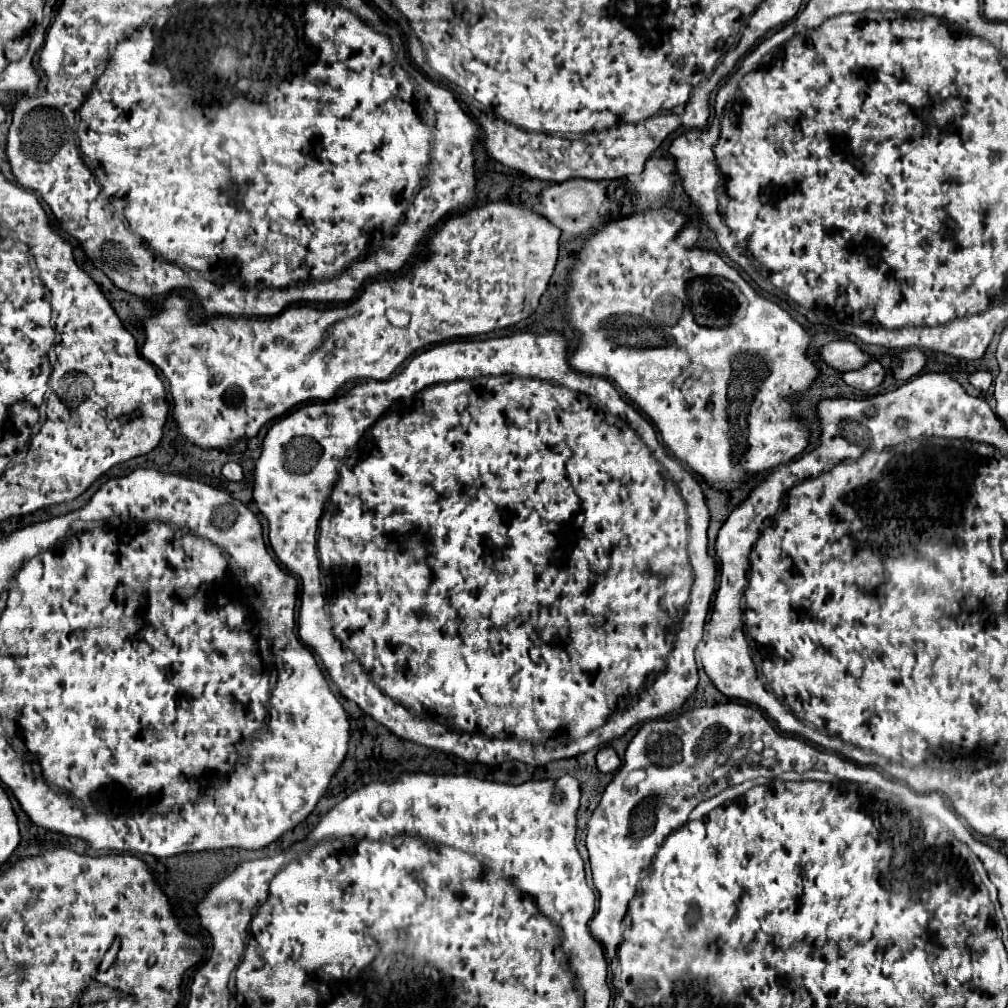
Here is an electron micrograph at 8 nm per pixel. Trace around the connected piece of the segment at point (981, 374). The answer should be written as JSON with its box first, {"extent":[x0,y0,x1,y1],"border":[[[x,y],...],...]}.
{"extent":[970,371,994,391],"border":[[[976,371],[970,375],[970,383],[980,391],[988,391],[990,385],[994,383],[994,377],[990,371]]]}

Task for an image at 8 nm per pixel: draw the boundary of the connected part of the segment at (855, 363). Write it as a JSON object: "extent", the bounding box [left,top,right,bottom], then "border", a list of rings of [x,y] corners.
{"extent":[820,341,876,371],"border":[[[832,341],[828,345],[822,347],[820,351],[822,359],[832,365],[838,371],[852,371],[852,369],[860,369],[864,365],[868,365],[870,361],[874,361],[876,357],[862,351],[856,343],[852,341]]]}

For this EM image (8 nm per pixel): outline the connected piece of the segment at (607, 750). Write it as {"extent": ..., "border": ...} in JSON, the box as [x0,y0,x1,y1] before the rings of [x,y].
{"extent":[596,745,620,773],"border":[[[610,745],[598,749],[596,767],[598,767],[600,773],[612,773],[612,771],[616,771],[620,767],[620,757],[616,755],[616,751]]]}

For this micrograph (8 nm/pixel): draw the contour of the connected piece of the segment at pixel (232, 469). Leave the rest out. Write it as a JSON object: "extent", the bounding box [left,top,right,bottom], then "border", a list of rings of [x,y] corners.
{"extent":[222,463,244,481],"border":[[[226,463],[222,467],[222,475],[228,479],[228,481],[242,481],[244,479],[244,473],[242,473],[242,467],[238,463]]]}

